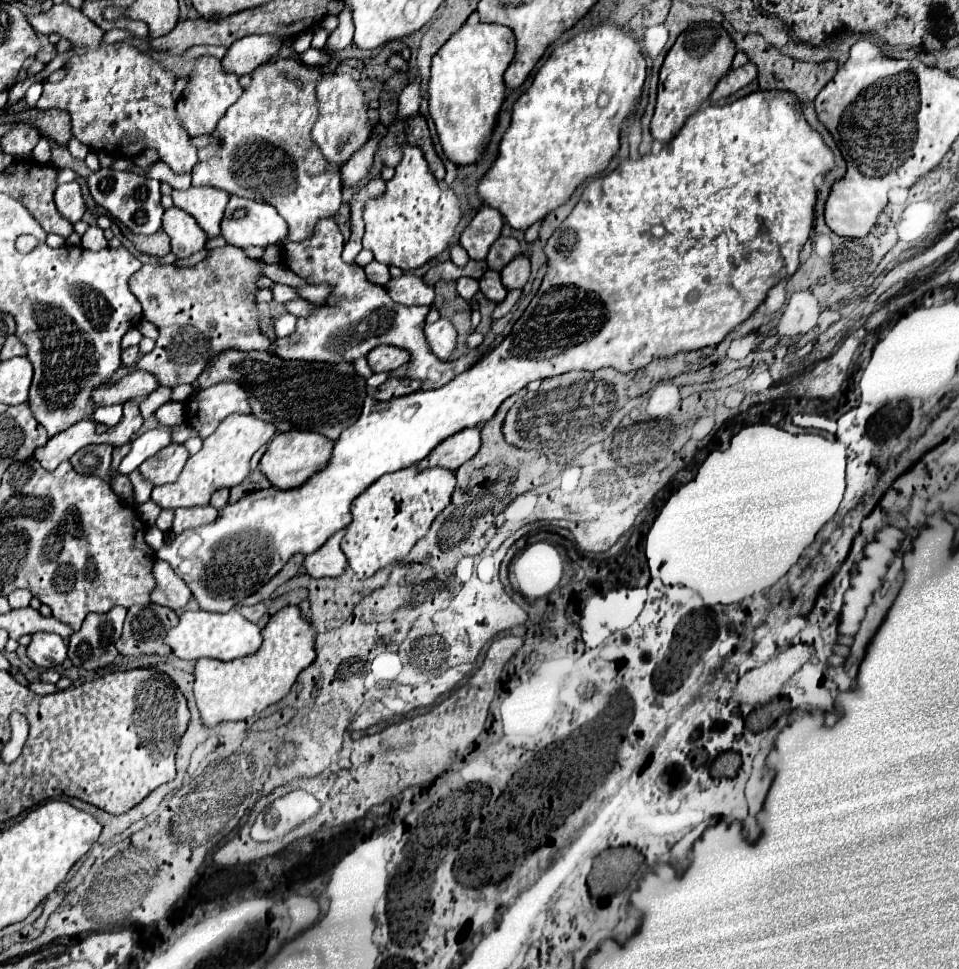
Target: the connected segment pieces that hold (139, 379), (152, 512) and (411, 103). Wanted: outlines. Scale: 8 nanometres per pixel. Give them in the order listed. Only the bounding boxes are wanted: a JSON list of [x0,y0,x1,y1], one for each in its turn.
[[91,370,159,406],[137,500,161,526],[399,80,421,120]]

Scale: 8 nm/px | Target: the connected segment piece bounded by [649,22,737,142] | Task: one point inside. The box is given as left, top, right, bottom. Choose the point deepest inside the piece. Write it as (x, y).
(701, 56)

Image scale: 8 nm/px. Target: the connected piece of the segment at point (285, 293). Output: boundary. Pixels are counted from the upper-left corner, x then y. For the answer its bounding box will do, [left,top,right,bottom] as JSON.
[271,283,301,302]

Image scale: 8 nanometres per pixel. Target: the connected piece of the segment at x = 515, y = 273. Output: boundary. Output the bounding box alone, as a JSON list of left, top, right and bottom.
[501,254,531,288]

